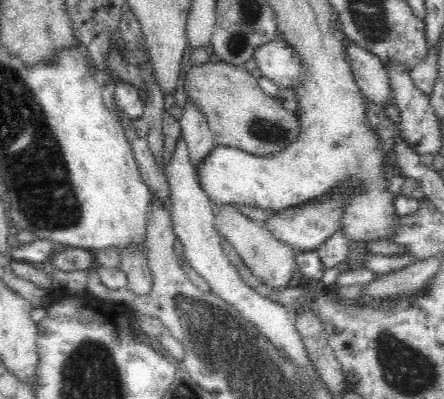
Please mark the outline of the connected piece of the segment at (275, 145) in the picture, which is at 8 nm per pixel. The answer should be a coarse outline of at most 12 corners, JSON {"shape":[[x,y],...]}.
{"shape":[[193,65],[188,99],[216,144],[269,157],[298,117],[244,67]]}

